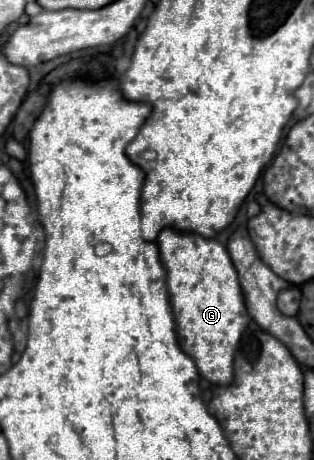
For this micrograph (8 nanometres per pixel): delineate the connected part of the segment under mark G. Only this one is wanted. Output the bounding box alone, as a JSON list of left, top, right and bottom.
[156,228,250,384]

